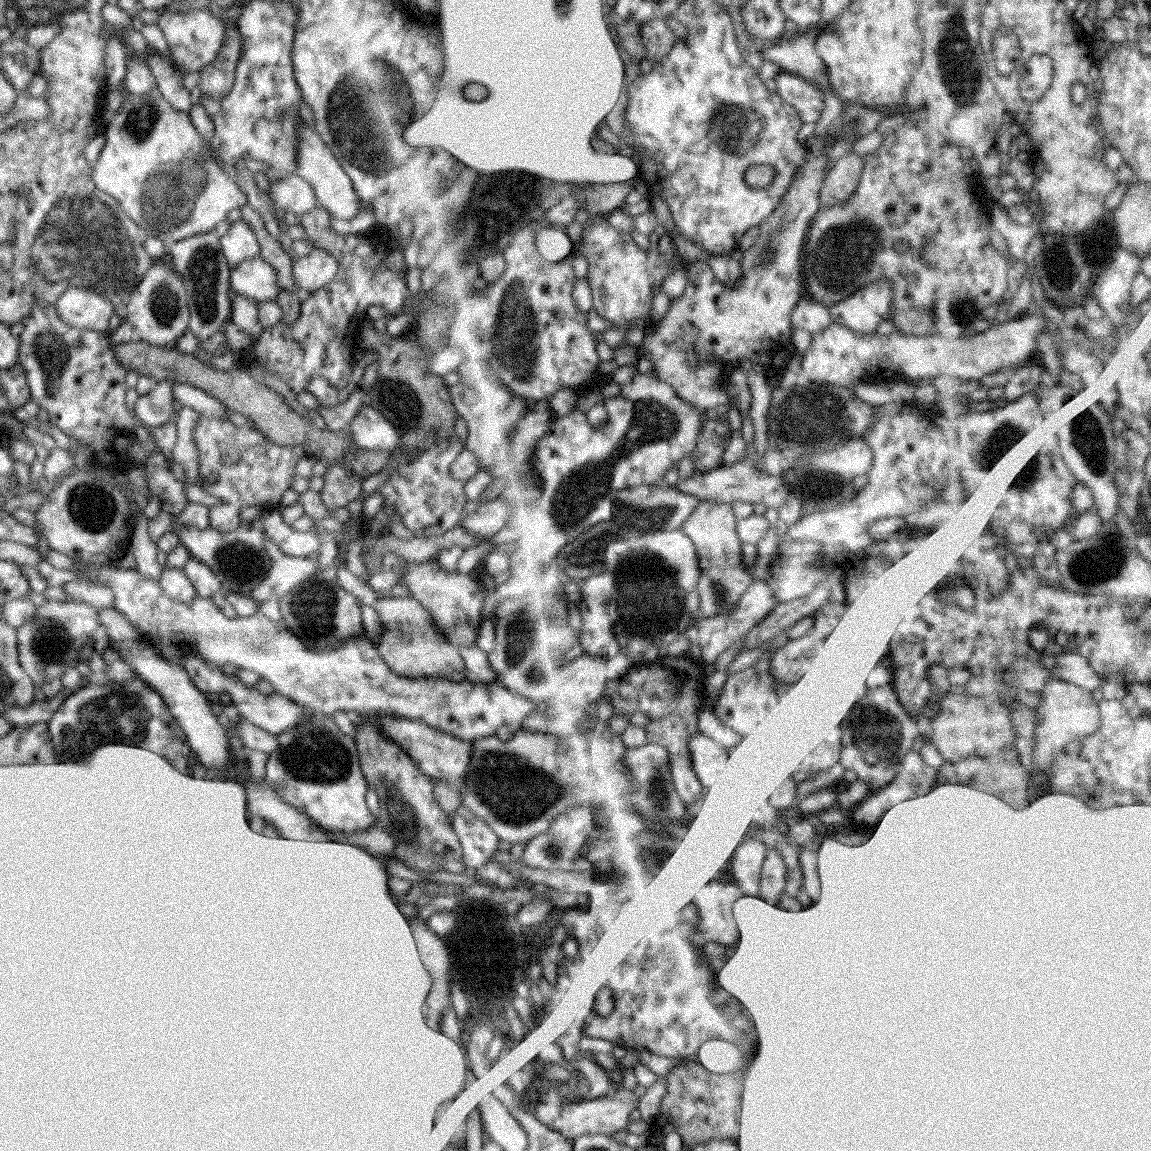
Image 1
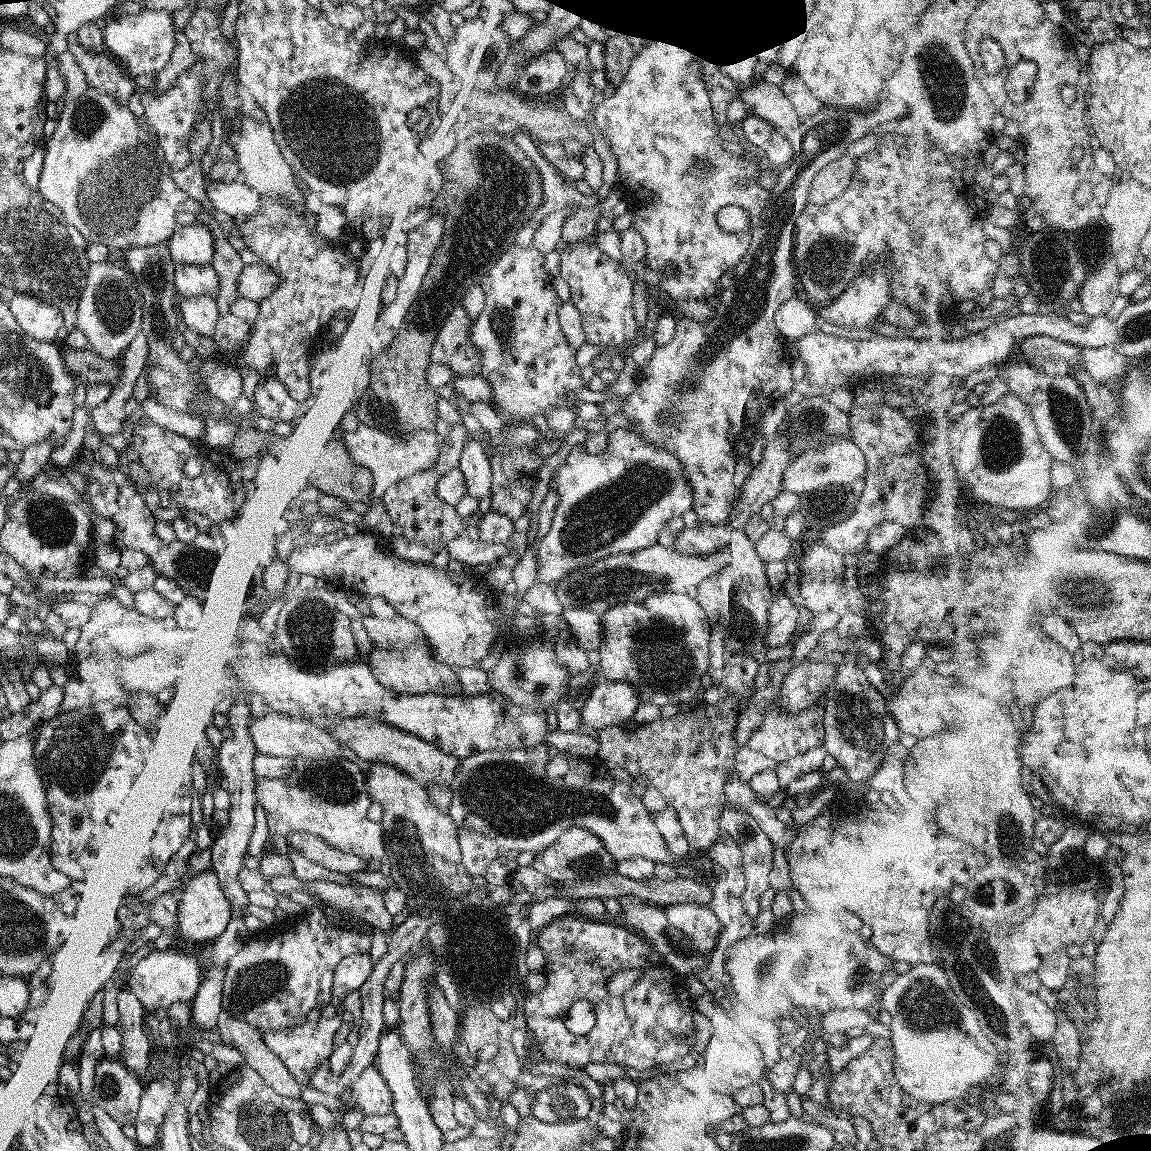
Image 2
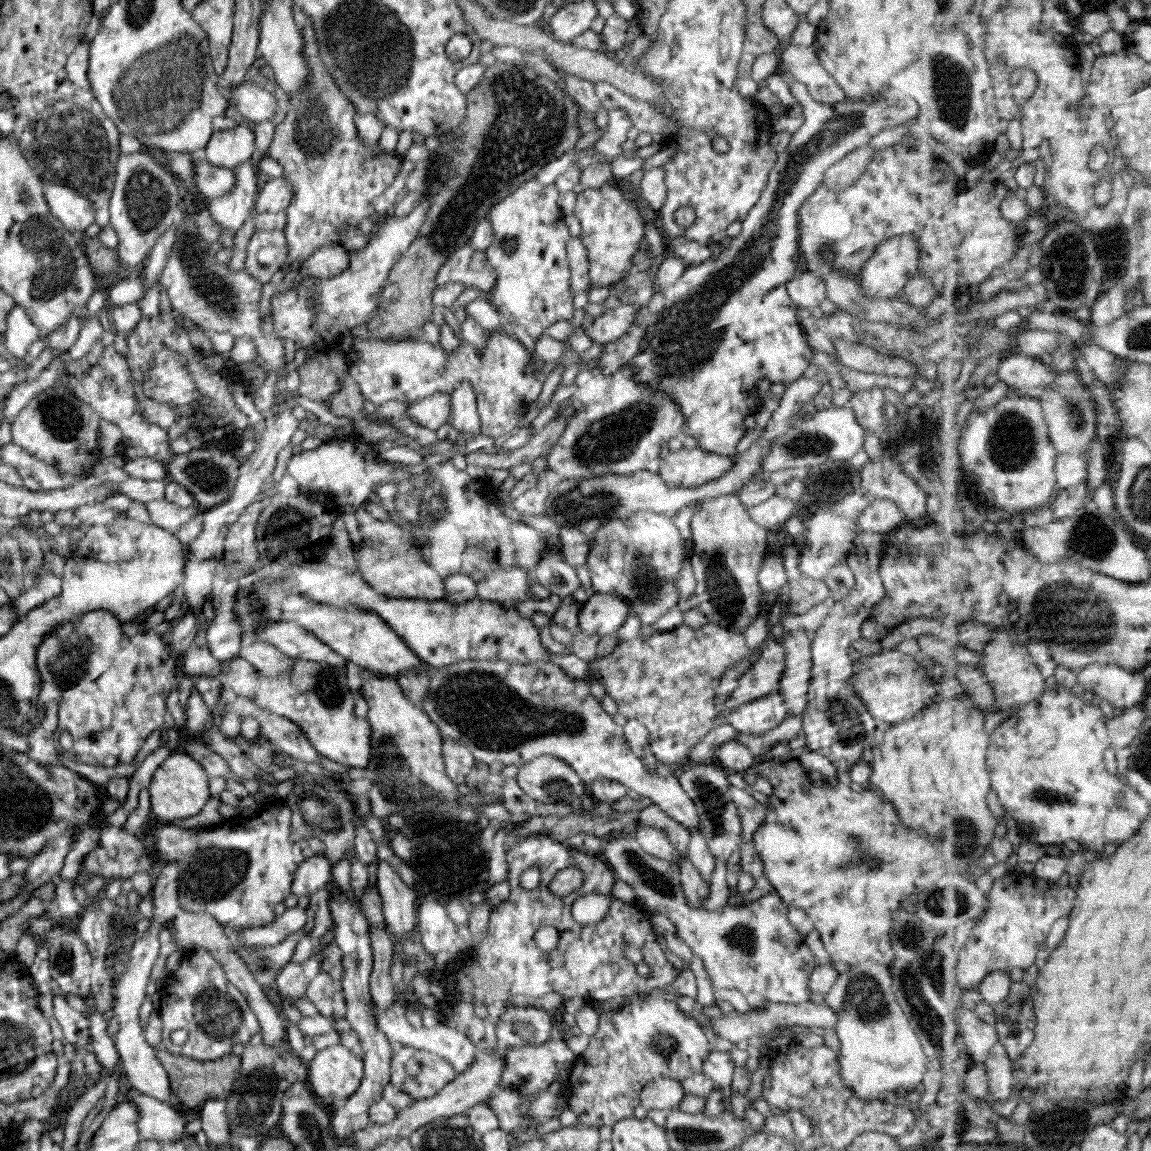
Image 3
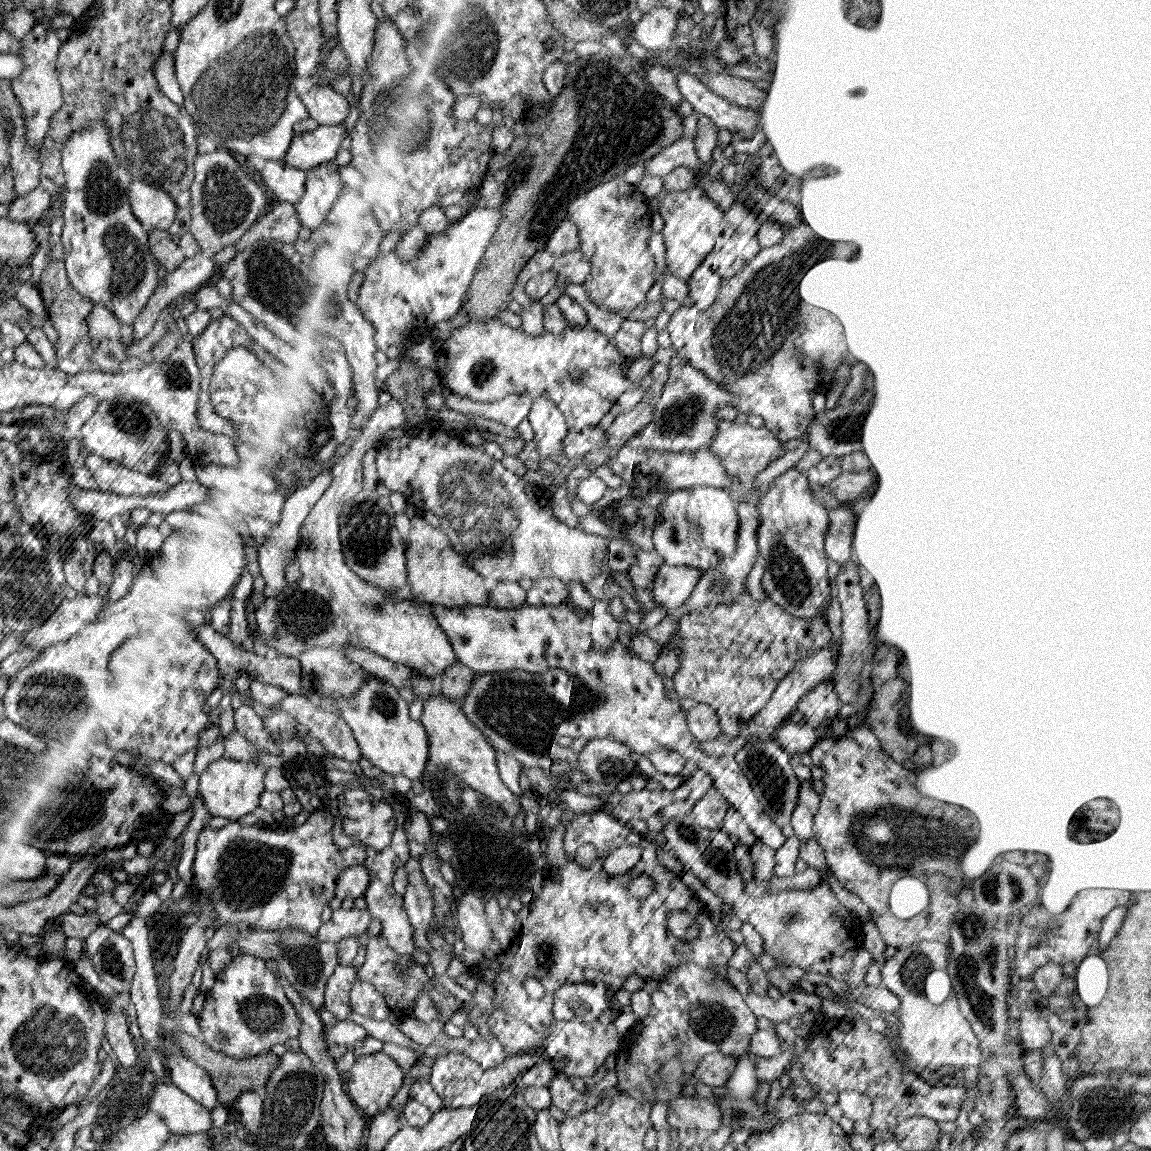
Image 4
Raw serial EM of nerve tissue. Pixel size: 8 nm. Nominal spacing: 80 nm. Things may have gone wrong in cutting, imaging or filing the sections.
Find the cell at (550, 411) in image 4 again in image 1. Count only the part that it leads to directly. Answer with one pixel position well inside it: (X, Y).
(482, 431)

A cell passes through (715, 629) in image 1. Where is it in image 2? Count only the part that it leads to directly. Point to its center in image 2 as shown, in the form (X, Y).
(783, 617)

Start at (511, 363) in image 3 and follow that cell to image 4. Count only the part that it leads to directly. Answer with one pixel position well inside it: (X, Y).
(484, 361)

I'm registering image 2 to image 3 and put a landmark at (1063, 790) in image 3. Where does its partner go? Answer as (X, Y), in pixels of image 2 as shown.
(1098, 770)

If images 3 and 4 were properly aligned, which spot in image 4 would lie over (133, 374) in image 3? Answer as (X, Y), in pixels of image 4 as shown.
(206, 377)

